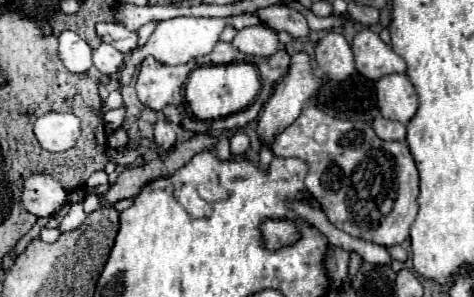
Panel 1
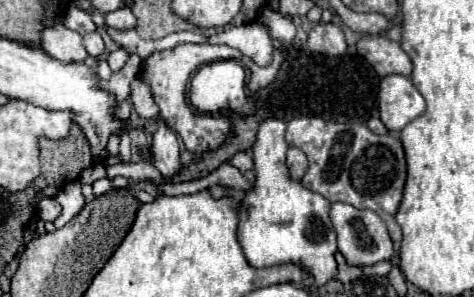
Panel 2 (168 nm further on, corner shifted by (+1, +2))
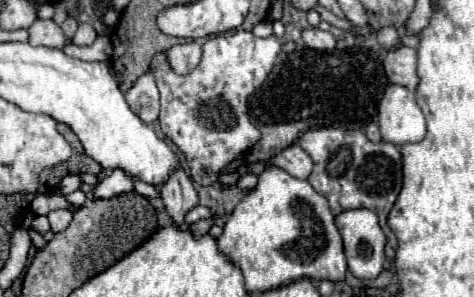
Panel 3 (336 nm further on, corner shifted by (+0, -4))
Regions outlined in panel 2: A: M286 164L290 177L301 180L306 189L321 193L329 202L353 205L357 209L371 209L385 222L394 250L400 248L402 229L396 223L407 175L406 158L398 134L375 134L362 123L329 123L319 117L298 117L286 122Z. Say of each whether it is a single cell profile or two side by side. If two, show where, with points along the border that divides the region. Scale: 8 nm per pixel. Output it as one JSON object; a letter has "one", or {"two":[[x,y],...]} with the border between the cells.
{"A":{"two":[[288,146],[298,147],[307,158],[308,166],[301,179]]}}

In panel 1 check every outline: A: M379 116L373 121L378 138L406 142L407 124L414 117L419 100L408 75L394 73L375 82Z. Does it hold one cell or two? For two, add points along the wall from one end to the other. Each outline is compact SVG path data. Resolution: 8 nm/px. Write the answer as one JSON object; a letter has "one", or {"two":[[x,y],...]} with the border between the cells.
{"A":{"two":[[380,115],[393,119],[406,124]]}}

